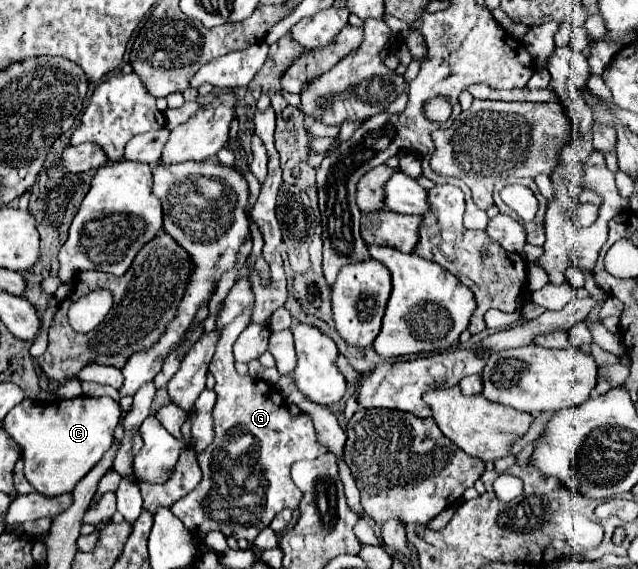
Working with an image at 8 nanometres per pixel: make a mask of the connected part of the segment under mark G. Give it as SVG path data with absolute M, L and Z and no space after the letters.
M242 278L232 286L224 300L224 308L216 318L216 332L220 338L210 362L210 372L216 378L214 390L218 394L218 402L212 412L214 440L198 454L198 464L204 474L200 484L176 502L176 516L194 532L198 550L206 550L202 538L210 530L246 538L246 534L260 534L268 528L280 510L298 508L302 492L290 478L290 466L296 460L318 458L328 452L316 442L312 418L304 412L292 418L276 386L252 376L238 376L232 358L232 344L250 324L252 302L254 298L248 278Z

